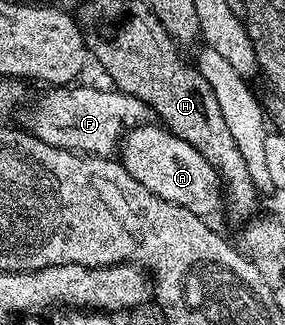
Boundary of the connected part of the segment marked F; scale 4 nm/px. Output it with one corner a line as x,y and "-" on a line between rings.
53,86
37,100
37,109
29,116
28,131
38,136
43,142
47,142
56,148
66,148
72,152
88,154
90,156
112,157
113,152
118,151
123,137
128,129
136,128
150,119
149,107
139,98
131,98
127,94
116,90
104,92
101,88
77,88
78,86

